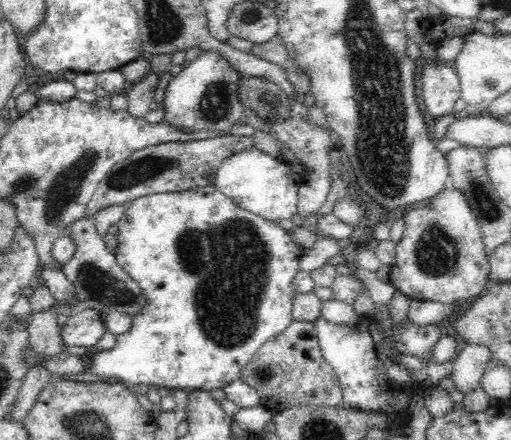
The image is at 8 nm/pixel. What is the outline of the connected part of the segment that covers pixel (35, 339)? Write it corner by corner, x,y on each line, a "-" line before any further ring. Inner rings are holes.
57,301
57,304
51,308
41,312
32,312
28,324
29,336
28,340
33,351
42,360
47,360
54,354
59,354
65,350
62,344
61,324
58,317
60,315
68,316
70,313
69,304

